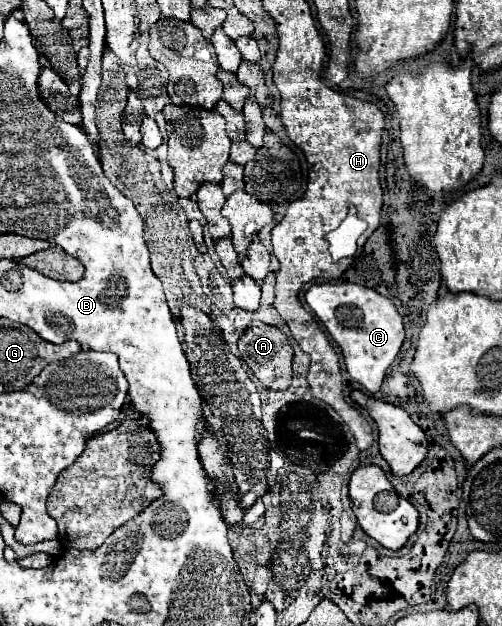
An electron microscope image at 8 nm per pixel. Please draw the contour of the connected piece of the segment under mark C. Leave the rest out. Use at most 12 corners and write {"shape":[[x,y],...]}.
{"shape":[[353,282],[313,284],[305,300],[339,344],[349,376],[383,384],[403,318]]}

